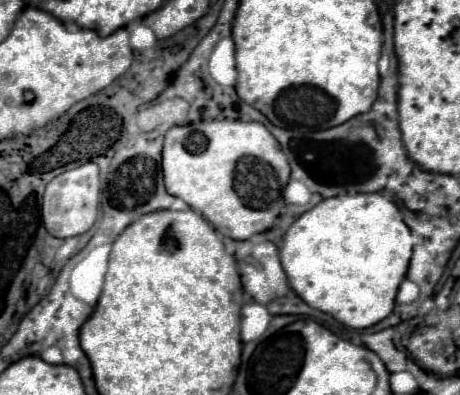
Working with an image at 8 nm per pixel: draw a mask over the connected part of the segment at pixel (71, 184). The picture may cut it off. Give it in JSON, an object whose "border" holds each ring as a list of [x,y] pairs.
{"border":[[[86,162],[74,170],[62,172],[46,186],[44,192],[42,204],[44,228],[56,238],[70,238],[88,232],[98,216],[98,200],[100,200],[100,180],[98,166],[94,162]]]}

